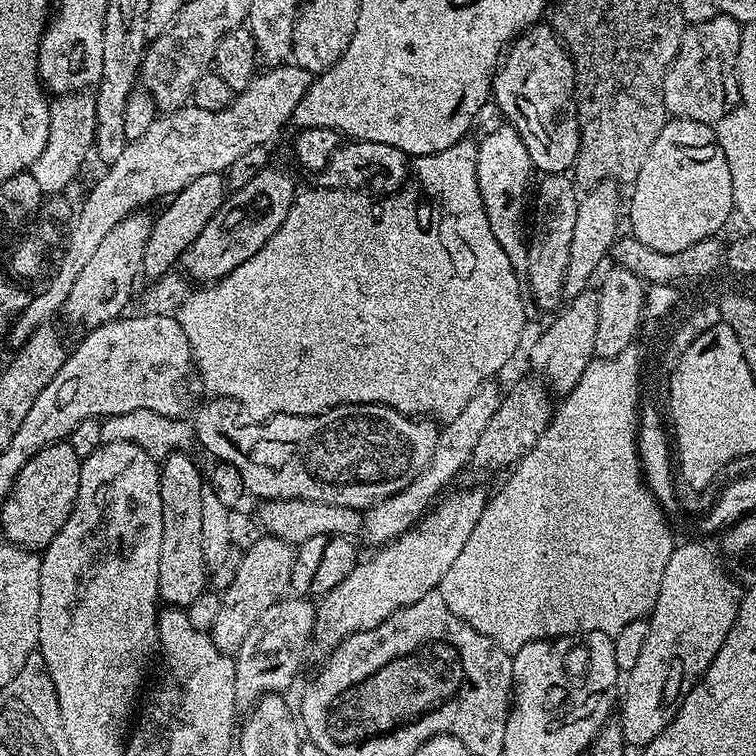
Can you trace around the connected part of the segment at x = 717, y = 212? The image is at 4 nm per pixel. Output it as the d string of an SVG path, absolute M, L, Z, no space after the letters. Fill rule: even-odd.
M669 119L662 126L658 138L654 138L654 146L650 146L646 163L642 165L642 174L638 174L630 192L632 201L626 204L626 220L632 223L631 235L642 242L642 246L650 246L650 250L658 250L662 254L674 254L678 250L686 250L686 246L694 246L694 242L715 237L716 231L727 222L728 215L734 212L730 166L716 137L715 127L693 120Z

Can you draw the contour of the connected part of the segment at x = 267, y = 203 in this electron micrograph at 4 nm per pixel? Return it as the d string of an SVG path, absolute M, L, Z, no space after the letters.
M269 166L259 172L242 189L231 193L214 218L206 222L202 234L198 234L198 238L194 238L194 242L184 252L183 271L193 281L204 280L200 282L215 282L230 275L235 268L242 266L242 262L258 254L264 243L280 229L282 222L286 222L286 214L297 195L298 188L292 185L291 178L282 169Z

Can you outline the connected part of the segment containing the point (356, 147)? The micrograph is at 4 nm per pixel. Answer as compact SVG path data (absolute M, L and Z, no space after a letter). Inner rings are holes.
M348 140L341 143L330 156L325 167L317 173L316 184L319 188L338 189L340 191L361 191L369 186L378 189L379 195L387 196L399 192L407 184L409 177L418 174L418 162L405 155L394 146L374 143L370 140Z

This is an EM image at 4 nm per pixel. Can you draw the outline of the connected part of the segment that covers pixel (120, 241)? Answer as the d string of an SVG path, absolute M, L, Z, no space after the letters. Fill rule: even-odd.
M139 210L130 213L101 239L98 250L87 261L71 287L70 296L64 302L63 318L72 324L85 324L85 329L91 330L125 315L124 307L134 300L132 287L136 284L136 275L141 275L144 265L146 242L150 238L154 219L150 212Z

